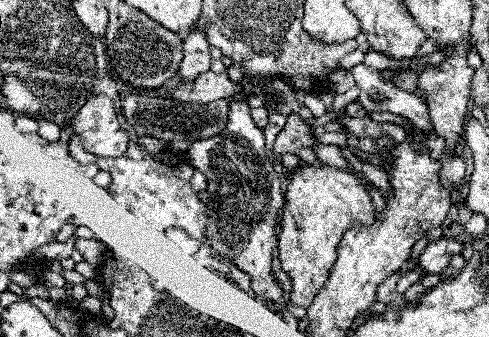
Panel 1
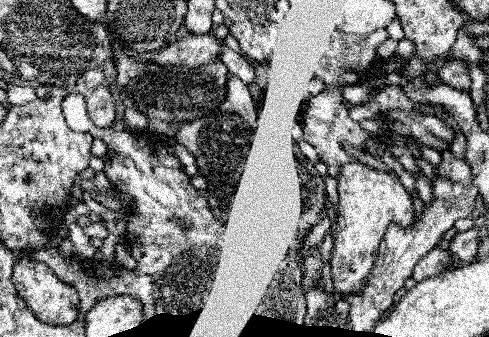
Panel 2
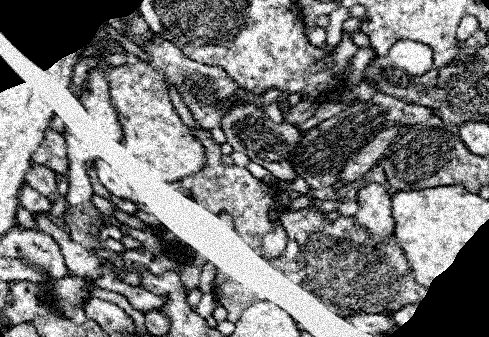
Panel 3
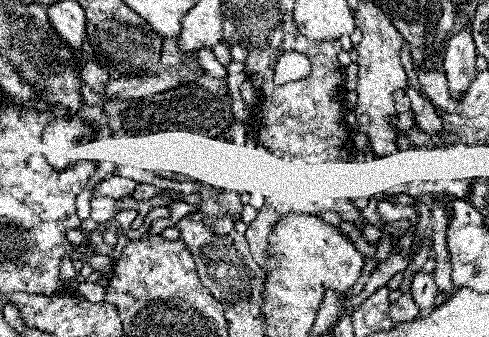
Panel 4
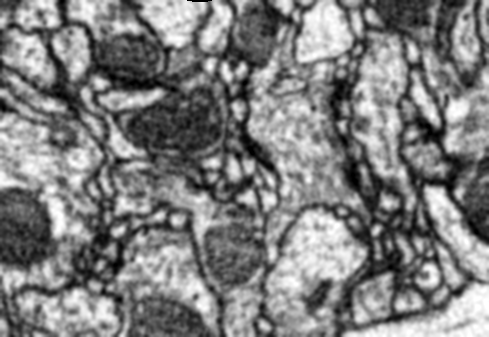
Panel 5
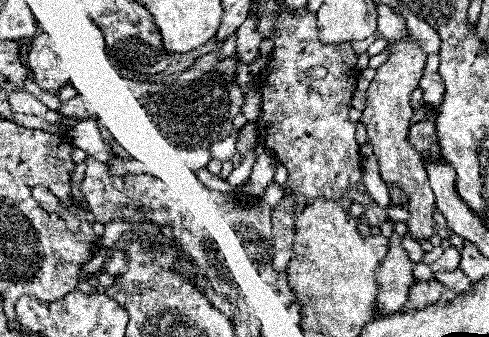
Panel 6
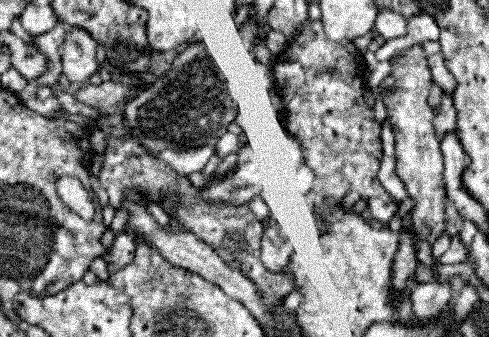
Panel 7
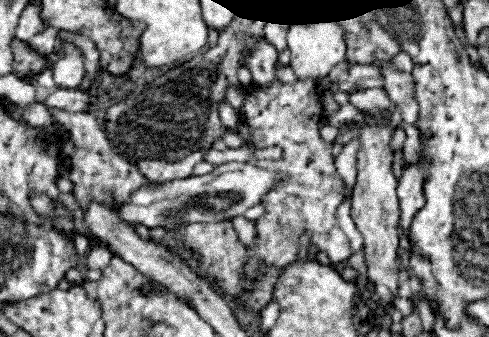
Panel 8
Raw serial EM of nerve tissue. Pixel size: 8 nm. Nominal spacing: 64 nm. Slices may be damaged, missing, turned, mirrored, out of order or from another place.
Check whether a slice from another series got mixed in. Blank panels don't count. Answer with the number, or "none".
none

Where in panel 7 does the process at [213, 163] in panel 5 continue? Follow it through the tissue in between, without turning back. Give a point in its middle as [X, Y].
[229, 144]

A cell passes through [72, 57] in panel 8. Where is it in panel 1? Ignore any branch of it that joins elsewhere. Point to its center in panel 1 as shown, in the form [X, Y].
[94, 15]

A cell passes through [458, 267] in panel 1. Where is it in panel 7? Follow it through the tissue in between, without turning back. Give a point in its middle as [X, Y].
[457, 253]

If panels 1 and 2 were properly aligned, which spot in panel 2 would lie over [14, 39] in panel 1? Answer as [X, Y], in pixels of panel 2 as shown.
[8, 31]

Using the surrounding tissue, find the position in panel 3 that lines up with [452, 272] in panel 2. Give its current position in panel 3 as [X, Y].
[31, 155]

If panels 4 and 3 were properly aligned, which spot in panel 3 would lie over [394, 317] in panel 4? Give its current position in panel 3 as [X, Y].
[36, 163]

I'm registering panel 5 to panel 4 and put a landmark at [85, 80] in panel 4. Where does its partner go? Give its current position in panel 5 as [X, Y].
[88, 93]

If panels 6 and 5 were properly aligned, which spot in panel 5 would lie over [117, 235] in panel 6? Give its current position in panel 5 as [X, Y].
[130, 226]

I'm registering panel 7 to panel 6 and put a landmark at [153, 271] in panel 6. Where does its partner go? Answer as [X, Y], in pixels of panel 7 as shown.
[158, 260]

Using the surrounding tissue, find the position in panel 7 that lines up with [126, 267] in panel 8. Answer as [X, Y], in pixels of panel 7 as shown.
[152, 257]

